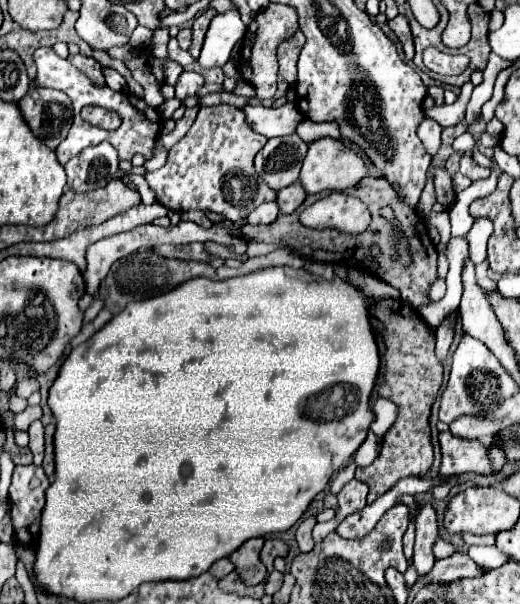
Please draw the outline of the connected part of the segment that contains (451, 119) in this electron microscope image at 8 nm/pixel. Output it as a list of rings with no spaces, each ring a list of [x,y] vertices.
[[[465,82],[461,86],[461,96],[457,98],[455,104],[451,106],[435,106],[435,108],[425,108],[425,116],[427,118],[433,118],[435,122],[439,122],[443,128],[447,126],[457,126],[463,118],[465,118],[465,108],[469,104],[469,98],[471,98],[471,92],[473,92],[473,84],[471,82]]]

